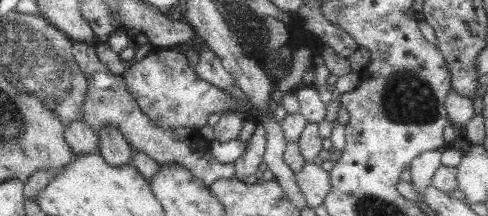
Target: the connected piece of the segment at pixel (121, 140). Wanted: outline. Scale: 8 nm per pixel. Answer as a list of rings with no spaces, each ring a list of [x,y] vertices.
[[[107,127],[104,132],[97,135],[99,135],[99,154],[107,164],[114,167],[131,164],[134,150],[117,128]]]

